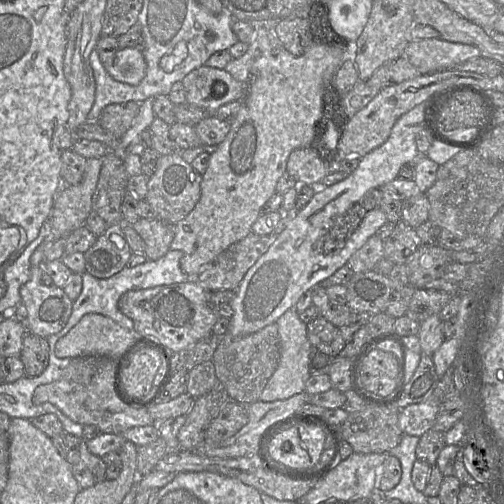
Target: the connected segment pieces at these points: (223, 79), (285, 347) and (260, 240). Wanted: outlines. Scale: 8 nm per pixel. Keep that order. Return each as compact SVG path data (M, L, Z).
M203 65L189 72L182 83L186 102L208 114L215 114L222 105L229 102L242 102L244 97L244 85L225 69Z
M295 307L287 310L275 323L280 339L280 357L275 372L260 395L263 402L284 400L304 392L306 381L310 377L309 356L312 345L307 337L307 324L300 319Z
M248 234L242 240L230 245L195 276L209 291L236 290L247 271L265 254L278 236Z

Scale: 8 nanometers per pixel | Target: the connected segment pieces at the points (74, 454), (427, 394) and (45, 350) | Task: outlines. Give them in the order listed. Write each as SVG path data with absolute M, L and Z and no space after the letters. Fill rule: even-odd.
M86 441L71 448L66 455L72 473L81 489L89 488L106 480L107 464L90 452Z
M422 354L413 376L406 382L405 389L397 402L398 408L402 409L432 398L438 380L432 355Z
M27 332L23 339L20 359L25 376L36 377L43 373L49 363L49 344L46 338Z

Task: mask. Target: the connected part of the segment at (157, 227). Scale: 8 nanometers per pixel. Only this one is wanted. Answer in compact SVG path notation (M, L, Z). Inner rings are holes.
M139 218L132 224L133 229L145 242L147 260L157 260L170 250L174 238L174 225L156 218Z

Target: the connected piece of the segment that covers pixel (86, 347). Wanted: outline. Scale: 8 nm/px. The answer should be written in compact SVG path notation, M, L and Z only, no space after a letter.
M98 313L84 315L81 320L56 343L55 353L60 359L88 355L114 359L138 336L109 317Z

